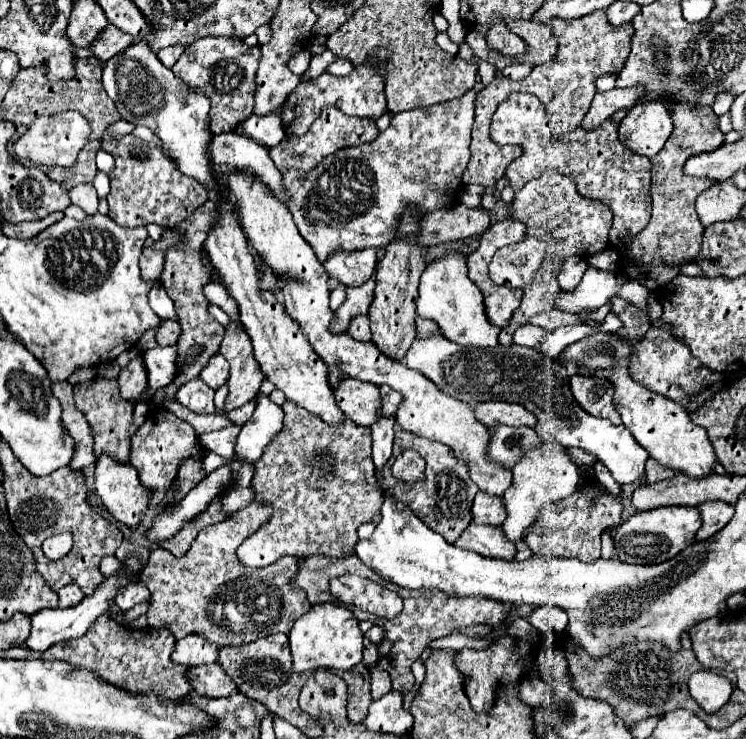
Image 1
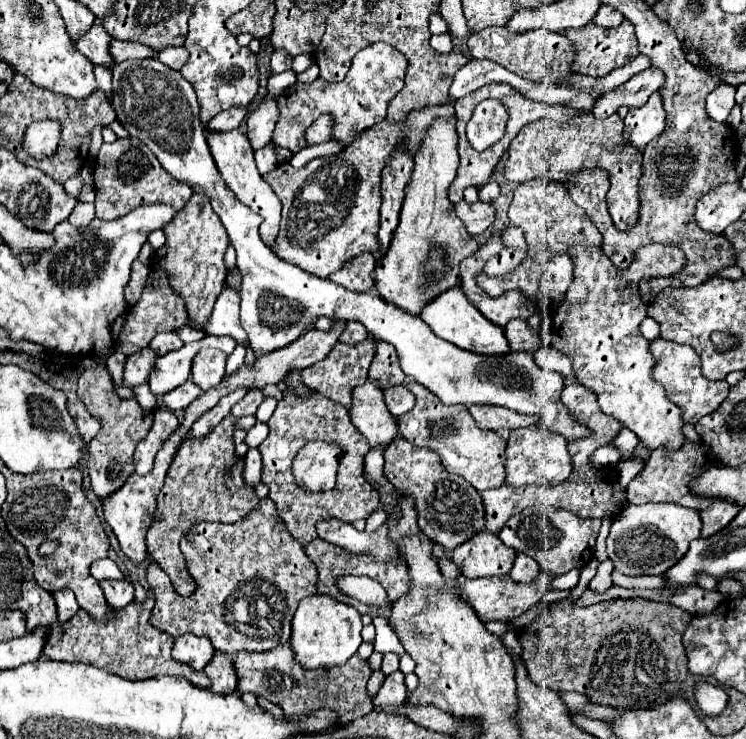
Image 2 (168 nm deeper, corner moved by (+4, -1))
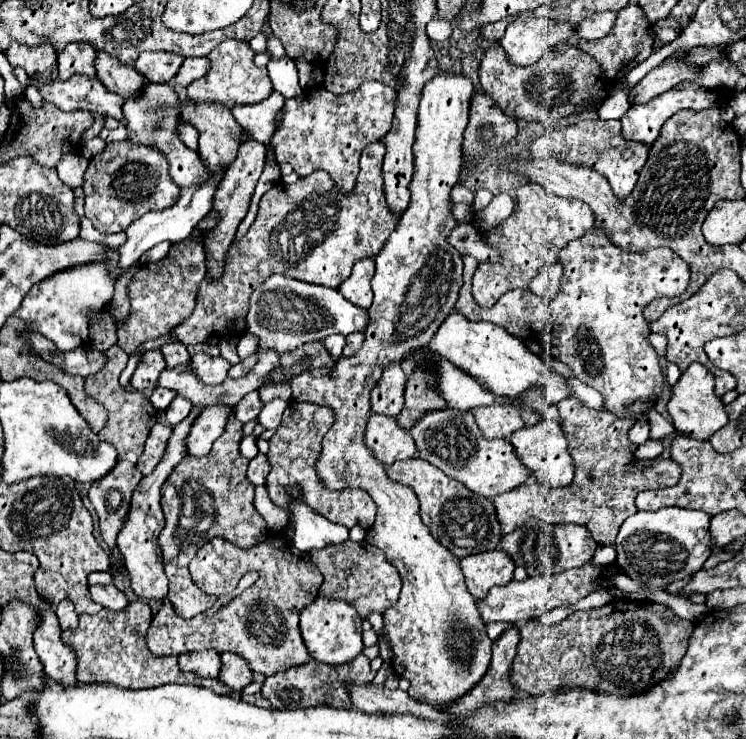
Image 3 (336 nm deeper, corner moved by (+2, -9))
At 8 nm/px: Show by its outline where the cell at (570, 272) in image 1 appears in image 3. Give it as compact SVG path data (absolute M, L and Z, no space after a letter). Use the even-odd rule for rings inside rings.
M555 262L539 270L539 274L531 280L529 290L545 300L553 300L557 296L559 284L561 284L561 266Z

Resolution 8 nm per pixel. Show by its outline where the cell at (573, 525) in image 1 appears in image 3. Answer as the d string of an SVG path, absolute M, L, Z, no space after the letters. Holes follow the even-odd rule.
M531 518L529 522L525 522L525 526L519 526L511 534L503 534L501 550L507 552L517 566L523 566L529 572L529 576L541 576L541 574L559 574L583 566L597 550L597 542L593 542L585 526L545 524L537 518Z

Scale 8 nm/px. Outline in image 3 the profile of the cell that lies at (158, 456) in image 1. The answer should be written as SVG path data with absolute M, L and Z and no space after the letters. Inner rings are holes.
M159 422L151 428L151 434L149 434L149 438L145 442L145 450L143 450L143 454L139 456L139 462L137 462L137 470L143 476L151 474L153 468L159 464L159 460L161 460L161 456L165 452L167 440L171 436L171 430L173 428L169 424L159 424Z

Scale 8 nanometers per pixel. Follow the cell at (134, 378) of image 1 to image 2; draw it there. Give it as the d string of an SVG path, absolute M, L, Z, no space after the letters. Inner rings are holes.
M149 346L135 352L133 356L129 356L127 362L125 362L123 386L133 388L133 386L139 386L139 384L147 382L147 376L151 374L151 370L155 366L155 360L157 360L157 356Z

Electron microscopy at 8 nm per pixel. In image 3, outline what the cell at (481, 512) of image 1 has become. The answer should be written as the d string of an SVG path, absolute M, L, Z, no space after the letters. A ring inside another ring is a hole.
M569 396L565 400L561 400L557 404L559 408L559 422L561 428L569 440L569 454L573 458L575 464L575 478L569 486L565 488L557 488L551 490L547 486L541 486L537 482L525 482L505 494L499 494L493 498L493 506L497 510L497 520L501 522L501 530L503 534L509 534L511 530L515 530L517 526L521 526L523 522L527 522L529 518L539 518L547 524L581 524L585 526L591 536L597 540L597 544L607 546L607 544L615 544L615 536L621 528L621 524L637 512L635 508L635 496L643 490L657 490L657 488L669 488L675 486L679 482L681 476L681 468L673 462L673 460L655 460L653 466L645 468L645 470L637 470L633 466L633 450L635 446L629 442L627 432L631 430L631 426L635 424L629 418L615 418L613 414L609 414L607 410L593 410L587 408L585 404L581 404L577 398Z

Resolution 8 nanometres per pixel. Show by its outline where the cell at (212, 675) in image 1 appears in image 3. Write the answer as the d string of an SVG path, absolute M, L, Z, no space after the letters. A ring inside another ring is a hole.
M231 652L221 654L221 670L219 680L229 686L229 690L243 690L249 682L253 682L253 672L249 670L247 662Z

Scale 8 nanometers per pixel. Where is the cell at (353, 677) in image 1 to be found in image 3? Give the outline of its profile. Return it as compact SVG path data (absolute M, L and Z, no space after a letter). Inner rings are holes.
M359 654L353 662L341 666L325 666L321 662L311 660L309 664L291 666L289 670L281 670L273 676L265 676L261 686L261 696L273 704L277 710L297 710L309 706L333 706L333 708L353 708L349 700L349 686L353 684L371 684L375 672L369 666L369 658Z

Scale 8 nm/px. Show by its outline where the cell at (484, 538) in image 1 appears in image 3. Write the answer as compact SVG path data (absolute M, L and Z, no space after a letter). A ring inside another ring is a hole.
M491 550L461 558L461 568L465 574L467 590L475 598L483 598L489 588L513 580L515 562L503 550Z

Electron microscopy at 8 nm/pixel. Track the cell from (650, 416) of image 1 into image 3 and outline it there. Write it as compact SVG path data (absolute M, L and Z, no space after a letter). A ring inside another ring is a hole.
M599 228L591 230L583 238L569 242L559 252L557 262L563 266L563 278L561 278L561 290L557 298L549 302L551 324L547 328L549 330L547 338L549 338L553 358L567 364L581 382L599 390L607 412L611 412L617 418L633 418L635 422L639 420L649 422L649 410L641 414L629 412L635 400L657 402L665 386L665 378L659 366L659 356L645 340L645 336L649 334L649 328L647 328L647 320L643 318L643 306L659 296L683 294L687 290L689 274L691 274L687 262L679 254L673 254L673 250L669 248L651 248L641 254L623 252L615 248Z

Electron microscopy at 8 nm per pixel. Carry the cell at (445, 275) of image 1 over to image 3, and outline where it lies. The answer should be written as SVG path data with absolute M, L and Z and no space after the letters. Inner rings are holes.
M453 310L445 318L441 328L435 332L429 346L435 352L439 352L441 356L445 356L449 362L453 362L457 368L461 368L467 374L481 380L487 386L487 390L491 390L497 396L517 398L531 384L543 386L545 396L553 404L557 404L569 396L563 376L555 374L539 356L529 352L519 338L513 338L507 330L493 326L491 322L471 322L461 312Z

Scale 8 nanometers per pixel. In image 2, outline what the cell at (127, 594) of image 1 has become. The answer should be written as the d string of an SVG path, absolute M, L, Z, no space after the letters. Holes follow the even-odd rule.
M101 580L99 586L107 598L107 604L115 610L133 602L133 584L127 580Z

